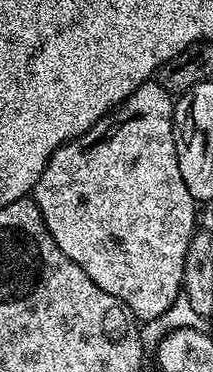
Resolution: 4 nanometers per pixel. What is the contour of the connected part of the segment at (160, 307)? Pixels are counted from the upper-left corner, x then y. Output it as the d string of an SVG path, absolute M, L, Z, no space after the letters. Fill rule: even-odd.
M157 81L142 83L110 117L95 123L81 137L62 143L49 157L33 192L57 249L81 265L93 285L117 297L140 321L161 317L181 294L185 253L197 230L197 204L185 189L177 165L174 117L173 95Z

